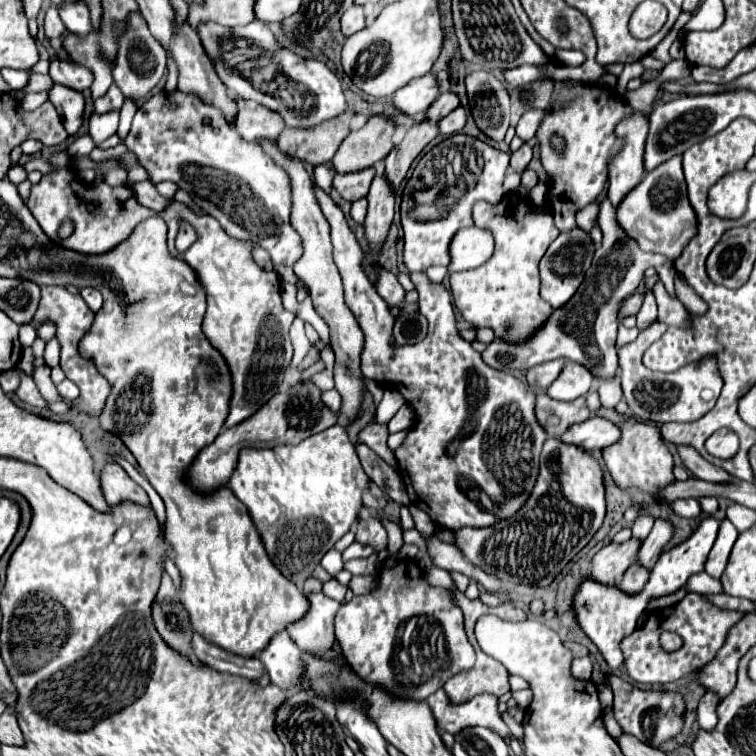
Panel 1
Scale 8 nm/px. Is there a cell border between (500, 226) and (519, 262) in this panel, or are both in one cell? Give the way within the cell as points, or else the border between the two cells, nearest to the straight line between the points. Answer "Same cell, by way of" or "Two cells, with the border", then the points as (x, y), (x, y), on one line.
Same cell, by way of (518, 243)

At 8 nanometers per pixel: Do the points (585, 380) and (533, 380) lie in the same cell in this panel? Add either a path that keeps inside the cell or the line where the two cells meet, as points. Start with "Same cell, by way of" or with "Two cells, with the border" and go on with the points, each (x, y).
Two cells, with the border (546, 392), (547, 388), (551, 386), (555, 378), (561, 373), (566, 361)

